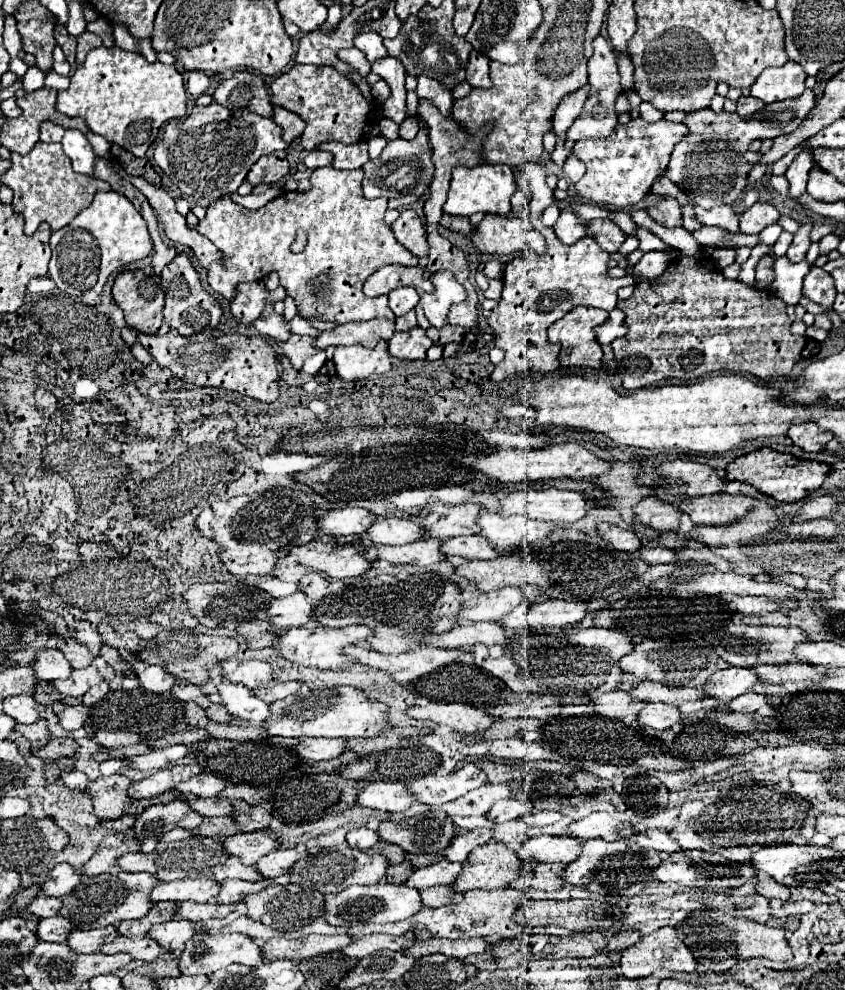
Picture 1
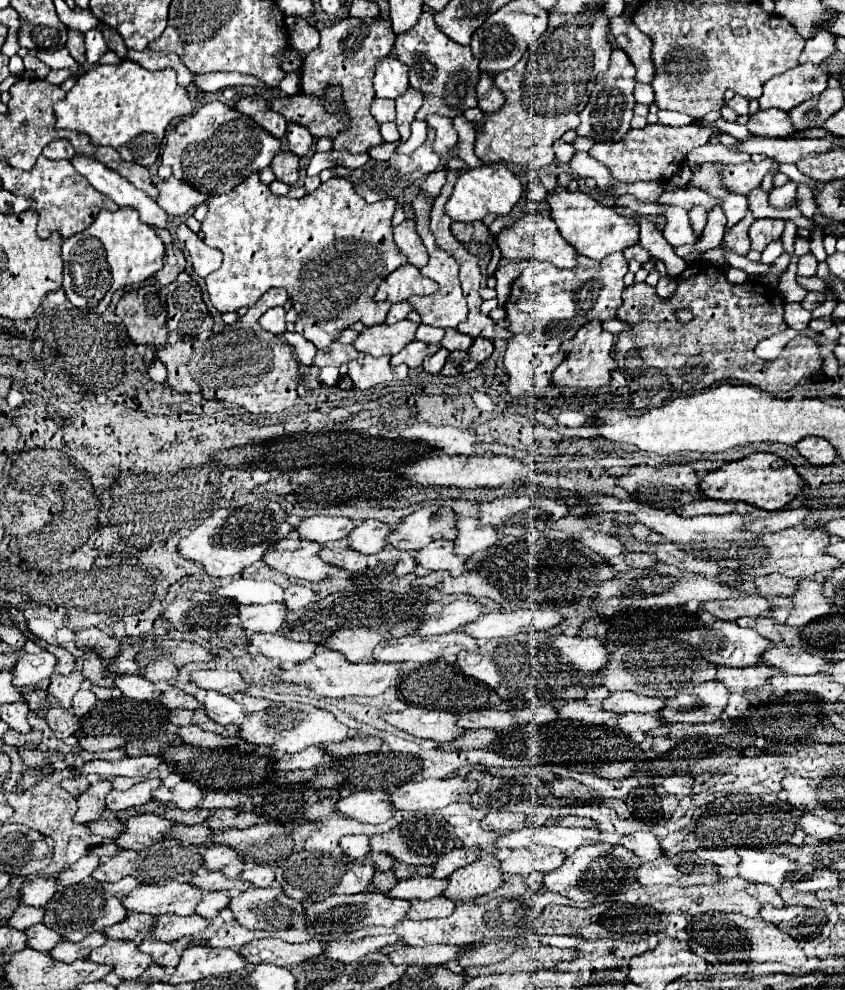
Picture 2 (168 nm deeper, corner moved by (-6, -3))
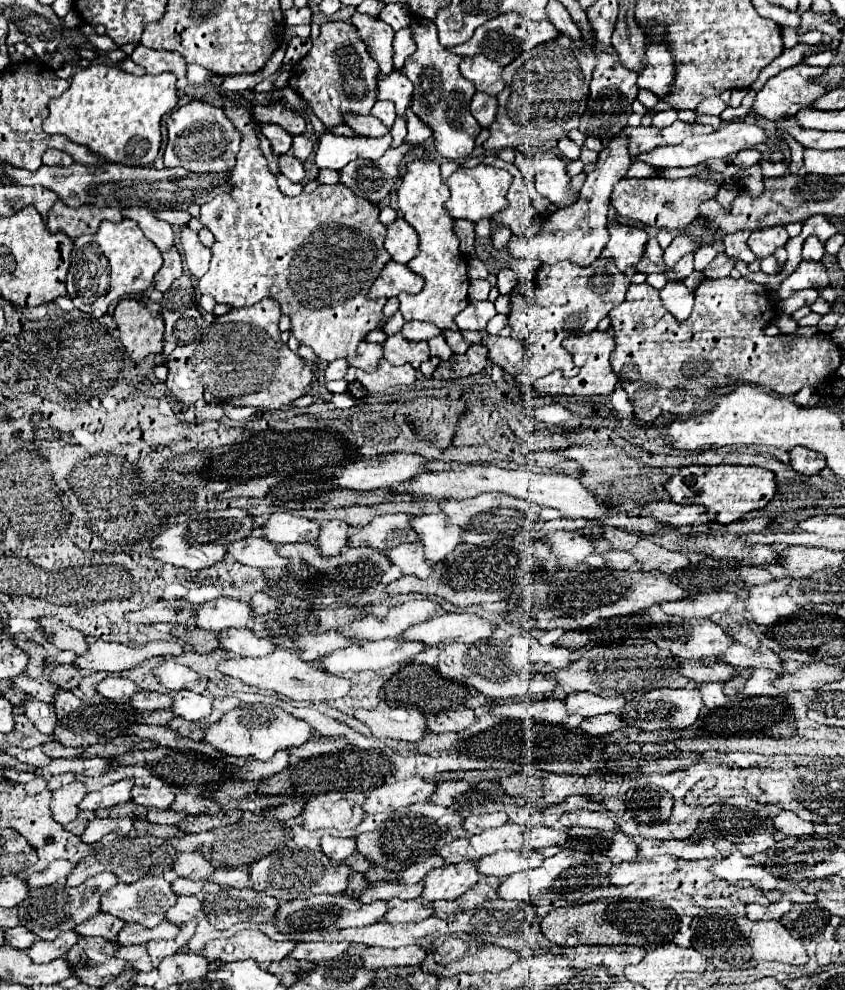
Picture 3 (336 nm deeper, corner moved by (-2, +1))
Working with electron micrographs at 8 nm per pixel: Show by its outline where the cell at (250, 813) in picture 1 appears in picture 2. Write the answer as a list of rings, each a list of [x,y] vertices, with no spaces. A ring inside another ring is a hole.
[[[219,809],[213,813],[213,817],[205,821],[205,825],[209,825],[213,831],[223,831],[229,827],[245,829],[255,823],[259,823],[259,815],[253,811],[243,811],[243,809]]]

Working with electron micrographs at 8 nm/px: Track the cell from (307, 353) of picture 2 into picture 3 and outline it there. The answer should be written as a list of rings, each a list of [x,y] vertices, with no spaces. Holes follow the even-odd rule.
[[[346,359],[335,360],[334,365],[329,365],[329,367],[325,369],[326,381],[335,381],[344,378],[348,368],[349,364]]]

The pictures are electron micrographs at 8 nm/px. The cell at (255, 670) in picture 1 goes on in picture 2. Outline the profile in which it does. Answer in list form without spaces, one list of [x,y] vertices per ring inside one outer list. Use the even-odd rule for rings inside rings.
[[[197,671],[191,675],[191,681],[219,693],[243,693],[249,687],[239,671]]]

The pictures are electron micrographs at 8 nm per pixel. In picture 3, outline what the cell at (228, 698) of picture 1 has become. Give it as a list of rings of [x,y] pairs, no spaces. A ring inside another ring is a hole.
[[[177,691],[171,697],[173,697],[171,709],[177,717],[183,717],[187,721],[201,721],[211,713],[211,701],[213,701],[211,697],[193,691]]]

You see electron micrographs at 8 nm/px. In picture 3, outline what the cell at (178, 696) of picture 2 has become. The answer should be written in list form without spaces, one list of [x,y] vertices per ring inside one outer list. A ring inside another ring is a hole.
[[[141,691],[135,693],[129,699],[131,707],[135,711],[155,711],[155,709],[171,709],[171,697],[161,695],[161,693],[151,693],[151,691]]]

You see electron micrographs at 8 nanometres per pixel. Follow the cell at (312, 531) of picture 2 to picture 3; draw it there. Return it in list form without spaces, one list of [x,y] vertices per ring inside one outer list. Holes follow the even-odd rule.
[[[273,513],[267,519],[267,523],[261,525],[261,537],[265,537],[275,545],[295,543],[295,541],[313,543],[317,535],[319,535],[319,525],[295,513]]]

